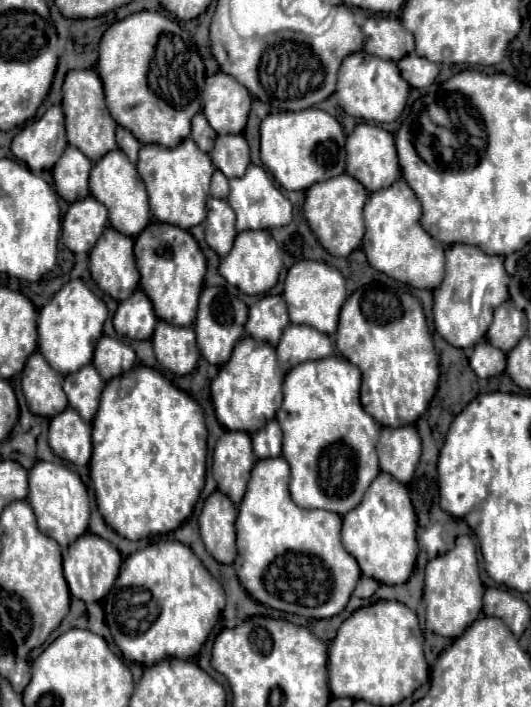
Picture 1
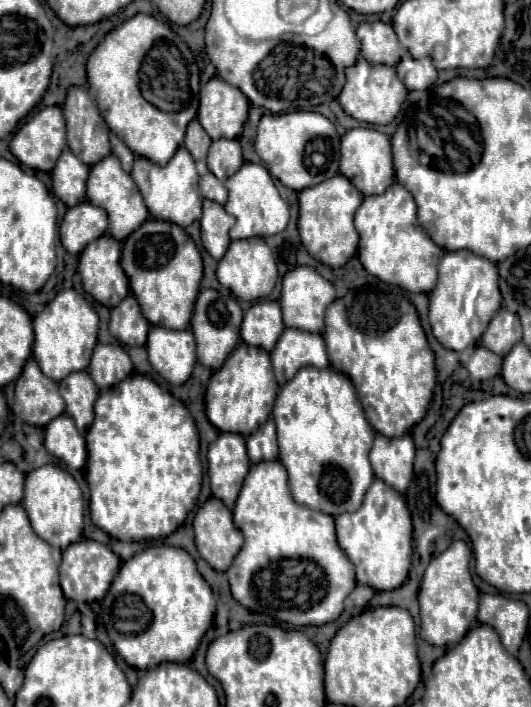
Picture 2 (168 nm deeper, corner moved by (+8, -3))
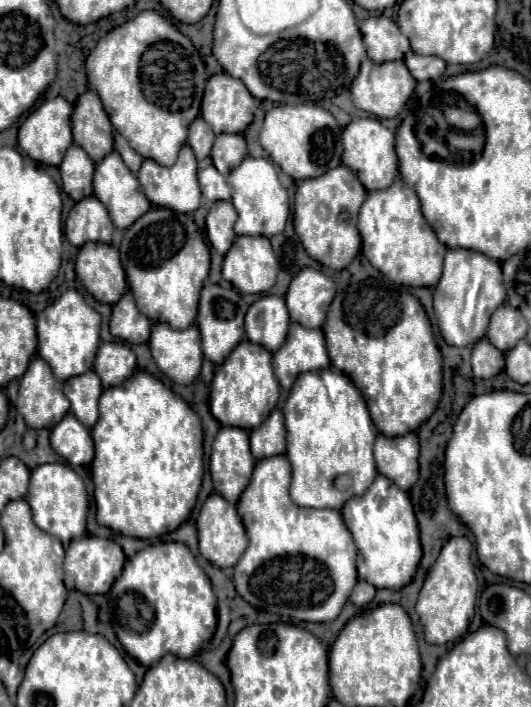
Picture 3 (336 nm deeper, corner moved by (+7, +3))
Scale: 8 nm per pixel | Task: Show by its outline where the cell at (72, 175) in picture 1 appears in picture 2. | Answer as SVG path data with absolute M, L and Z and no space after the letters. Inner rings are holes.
M69 148L59 156L59 164L53 168L53 194L67 206L75 206L85 200L85 182L89 166L83 164Z

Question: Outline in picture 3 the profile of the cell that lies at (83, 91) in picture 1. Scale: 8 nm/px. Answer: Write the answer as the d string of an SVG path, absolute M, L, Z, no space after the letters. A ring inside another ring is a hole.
M92 88L80 94L74 104L72 138L94 162L100 162L112 152L112 124L104 114L100 96Z

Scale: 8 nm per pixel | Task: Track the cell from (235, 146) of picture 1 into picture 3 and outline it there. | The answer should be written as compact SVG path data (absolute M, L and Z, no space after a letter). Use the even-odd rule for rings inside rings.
M218 134L212 148L212 162L222 176L228 176L246 156L246 142L242 134Z

